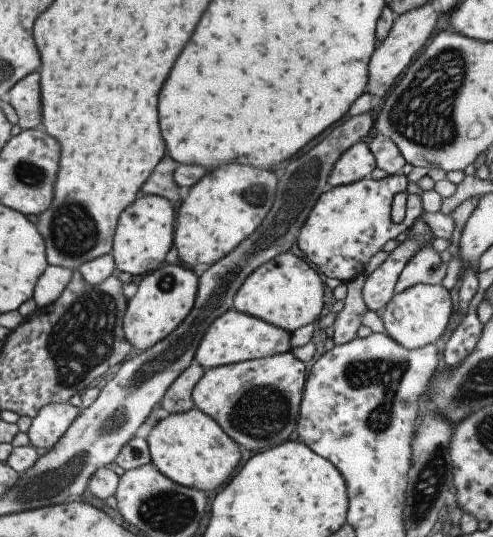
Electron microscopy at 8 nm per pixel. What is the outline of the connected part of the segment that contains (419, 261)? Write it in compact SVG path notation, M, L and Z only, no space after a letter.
M429 244L422 246L402 268L394 284L394 293L416 284L439 284L444 277L446 263L440 261L438 254Z

